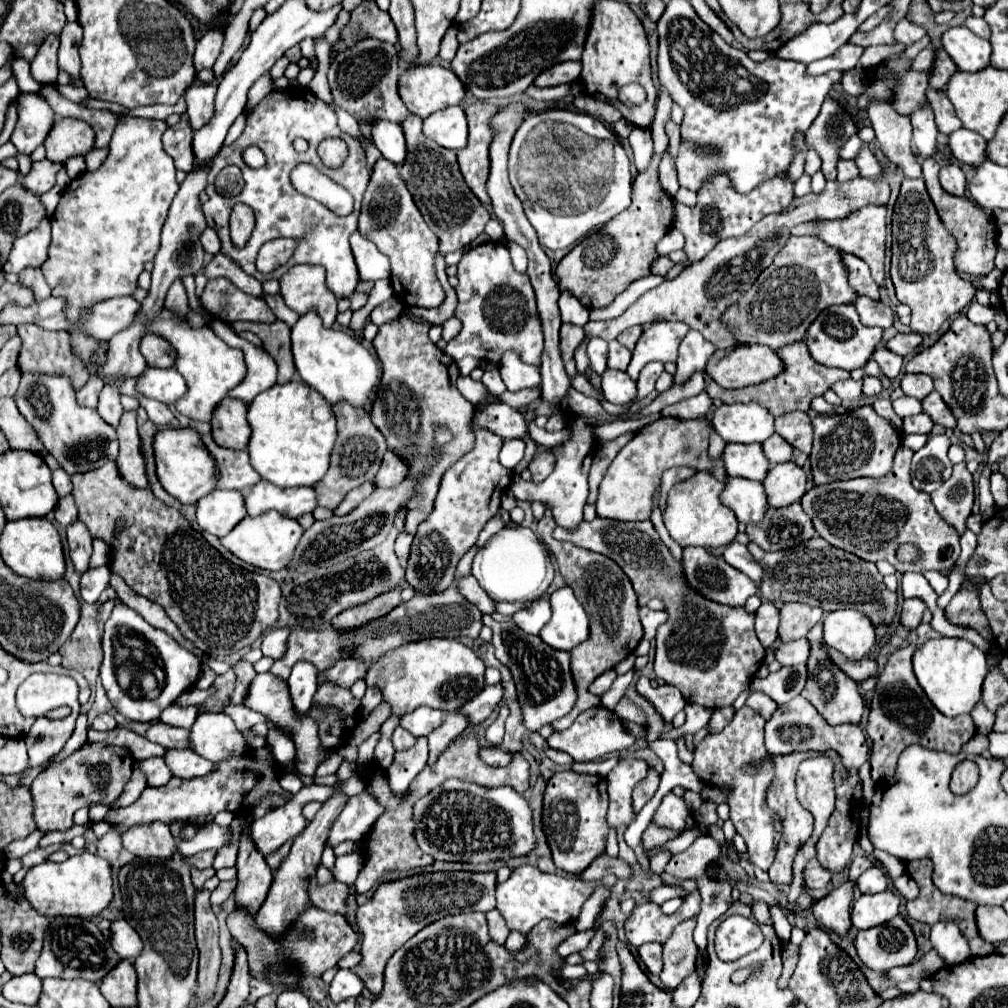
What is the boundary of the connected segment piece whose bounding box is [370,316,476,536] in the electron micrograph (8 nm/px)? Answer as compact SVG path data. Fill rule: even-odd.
M400 316L396 322L380 326L380 332L372 340L382 362L382 386L378 386L370 418L386 438L388 450L398 454L408 464L410 476L418 476L416 490L404 504L404 532L412 536L418 532L420 522L424 522L434 510L442 474L452 466L452 462L472 450L474 442L470 424L476 408L456 388L456 380L460 376L456 362L430 342L428 330L428 322ZM438 428L446 428L452 434L448 444L436 446L434 432Z

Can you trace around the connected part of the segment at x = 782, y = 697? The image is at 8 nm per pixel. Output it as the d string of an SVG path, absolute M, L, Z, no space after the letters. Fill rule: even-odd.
M798 664L798 666L782 668L782 670L774 672L774 674L770 674L764 680L754 678L746 692L762 690L764 694L768 694L778 704L786 704L786 702L790 702L794 696L798 696L804 690L806 678L808 678L806 664Z

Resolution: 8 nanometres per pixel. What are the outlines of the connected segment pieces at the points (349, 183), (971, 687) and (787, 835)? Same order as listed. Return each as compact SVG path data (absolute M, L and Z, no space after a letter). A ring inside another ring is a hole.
M284 88L284 90L274 90L270 92L256 108L254 112L248 116L246 128L230 146L222 146L220 154L214 158L212 168L210 168L210 176L208 176L208 188L206 194L210 196L210 200L204 204L204 216L210 228L214 228L222 240L222 252L228 254L232 260L236 260L242 270L250 276L254 276L256 280L264 282L268 278L280 278L284 272L288 272L288 268L292 268L294 264L320 264L326 268L326 284L330 286L330 290L334 292L336 298L350 298L360 282L358 270L356 270L356 262L348 244L350 234L358 228L358 216L360 216L360 206L362 206L362 196L368 188L368 170L366 170L366 158L364 152L358 144L358 140L354 140L352 136L344 134L338 128L338 118L336 112L322 102L320 98L316 98L310 90L306 88ZM294 138L306 138L310 148L304 154L298 154L292 146ZM326 138L340 138L346 142L348 146L348 158L344 160L344 164L340 168L328 168L322 164L322 160L318 158L318 144ZM248 146L258 146L264 154L266 154L266 164L258 170L248 168L248 164L242 160L242 152ZM300 162L308 162L314 164L322 174L326 174L330 180L334 180L336 184L344 186L352 196L354 196L354 210L348 216L338 216L332 210L328 210L322 202L318 200L310 200L308 196L298 194L292 184L290 184L290 170L300 164ZM234 164L242 170L244 174L244 190L238 196L222 196L216 192L214 186L214 178L218 176L218 172L228 166ZM236 202L244 202L254 210L254 218L256 218L256 226L254 232L250 236L250 240L246 242L244 248L236 248L230 240L230 230L228 230L228 216L232 212L232 206ZM276 238L298 238L300 244L294 252L294 256L280 268L276 268L270 276L262 274L256 270L254 260L258 256L258 250L264 242L276 240Z
M934 638L922 644L914 652L914 674L918 684L926 692L928 700L944 714L944 716L960 716L968 714L974 704L980 700L982 682L986 676L986 654L978 650L968 640L960 638Z
M806 750L806 752L792 752L792 754L784 754L784 756L776 756L772 754L770 756L770 762L772 762L772 768L774 768L774 778L768 786L768 806L772 806L780 818L782 818L782 824L784 824L784 834L782 834L782 840L780 840L780 846L778 846L778 852L776 852L776 860L774 860L774 866L768 870L770 874L770 880L774 884L790 884L792 882L792 860L796 856L796 850L802 846L804 838L808 838L812 834L812 814L808 810L802 810L802 806L798 804L796 800L796 788L794 788L794 776L796 776L796 768L798 764L810 756L816 756L814 750Z

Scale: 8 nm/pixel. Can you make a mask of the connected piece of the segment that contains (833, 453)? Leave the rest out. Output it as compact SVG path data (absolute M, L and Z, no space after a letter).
M872 406L856 408L854 412L840 416L816 416L814 426L814 448L810 454L814 484L830 484L836 480L852 480L860 476L880 478L892 468L892 458L900 446L900 434L876 414Z

